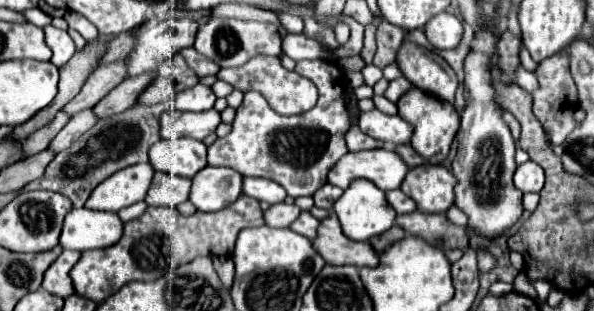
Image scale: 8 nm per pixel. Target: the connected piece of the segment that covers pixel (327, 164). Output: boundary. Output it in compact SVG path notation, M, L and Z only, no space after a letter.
M326 59L298 61L296 73L308 77L318 87L320 97L316 107L302 115L282 117L270 109L260 93L248 91L242 105L236 109L232 133L224 139L216 139L216 143L208 147L208 165L230 167L242 177L272 179L294 199L300 195L314 195L318 187L326 183L328 171L348 153L344 135L352 119L344 105L344 73L336 63Z

